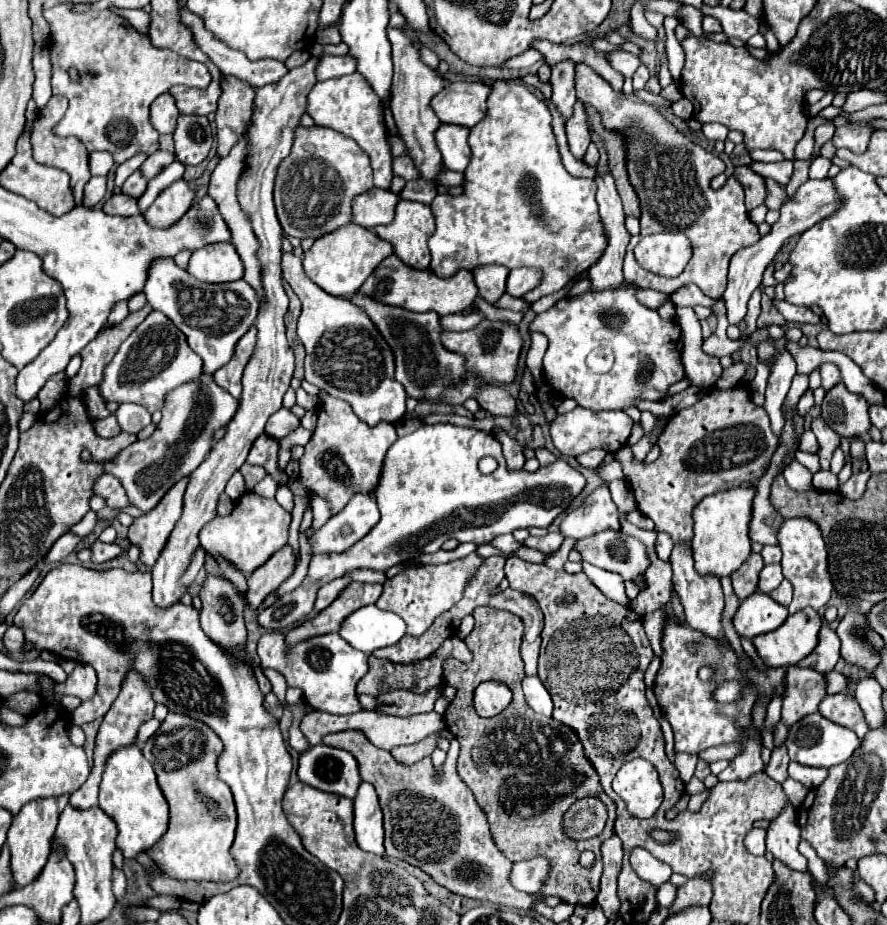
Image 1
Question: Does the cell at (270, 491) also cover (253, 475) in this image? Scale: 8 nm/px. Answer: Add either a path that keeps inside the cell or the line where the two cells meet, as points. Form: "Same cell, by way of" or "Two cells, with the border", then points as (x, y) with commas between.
Two cells, with the border (253, 492), (255, 486), (258, 483), (260, 483), (260, 481), (262, 481), (262, 479), (264, 479), (266, 475), (268, 475)

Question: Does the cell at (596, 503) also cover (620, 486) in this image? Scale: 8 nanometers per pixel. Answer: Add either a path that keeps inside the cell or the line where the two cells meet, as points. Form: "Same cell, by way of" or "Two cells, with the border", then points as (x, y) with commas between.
Two cells, with the border (609, 484), (609, 490), (611, 493), (612, 501), (616, 504), (618, 511), (622, 515)

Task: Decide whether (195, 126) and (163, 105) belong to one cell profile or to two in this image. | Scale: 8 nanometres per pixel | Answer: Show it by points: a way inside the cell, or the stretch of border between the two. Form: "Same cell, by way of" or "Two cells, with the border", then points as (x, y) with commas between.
Two cells, with the border (173, 134), (177, 127), (177, 118), (181, 114)

